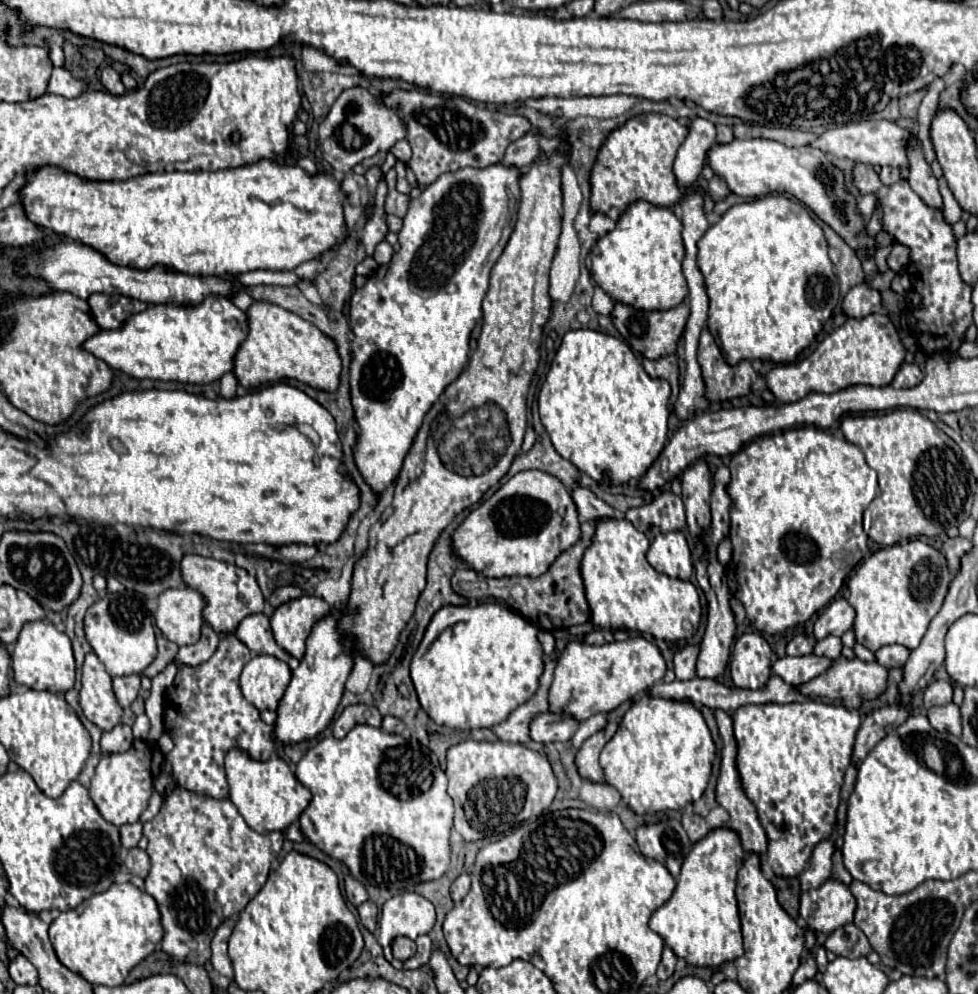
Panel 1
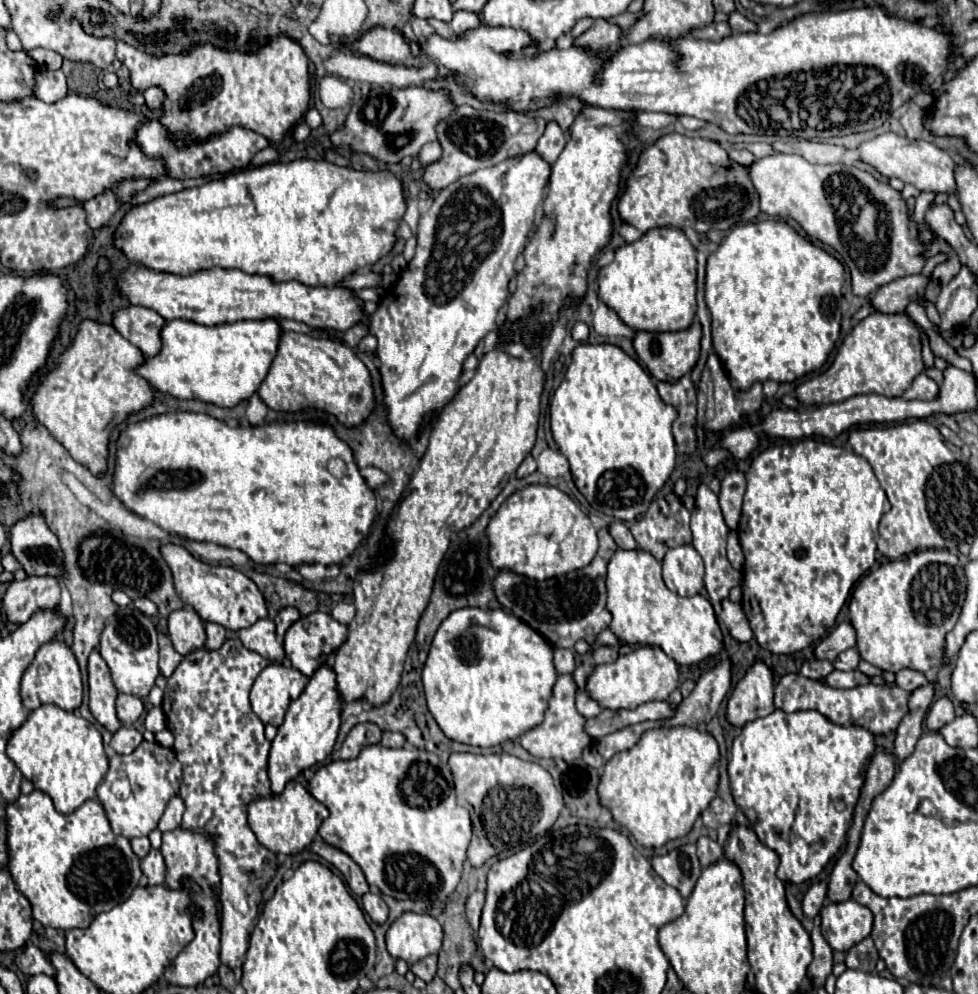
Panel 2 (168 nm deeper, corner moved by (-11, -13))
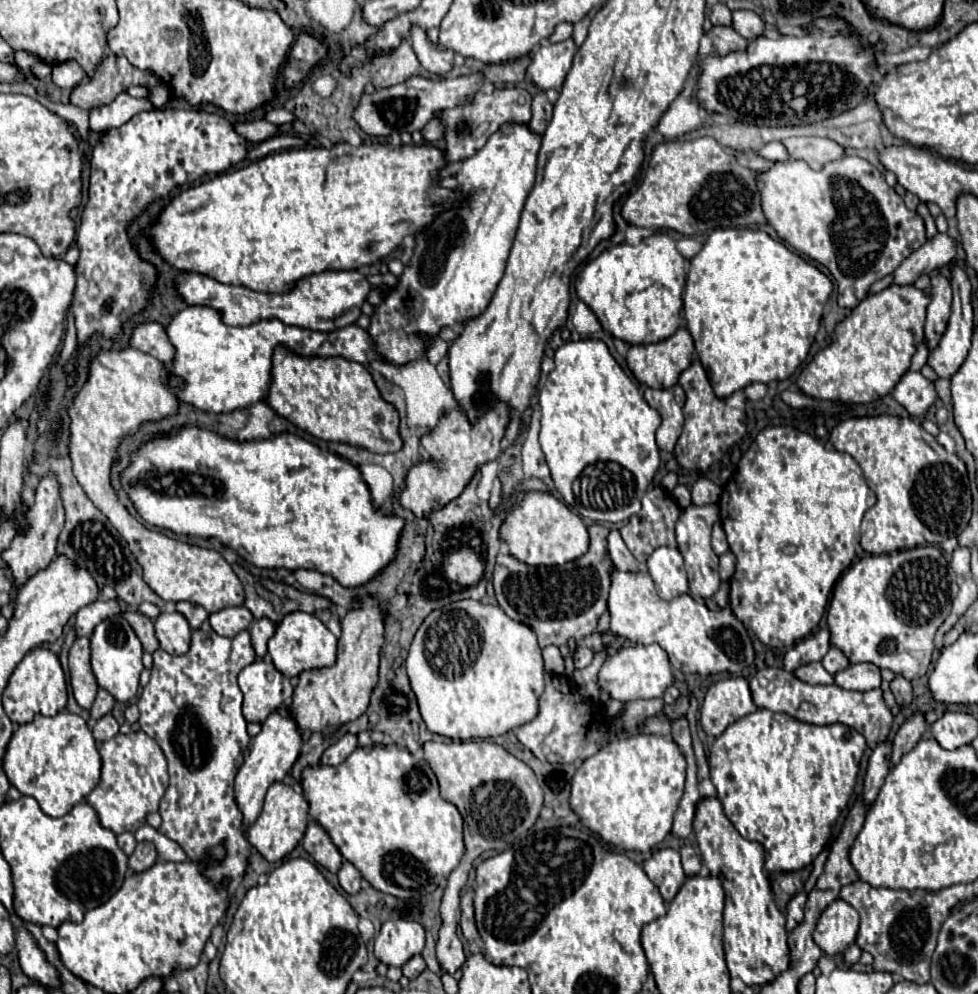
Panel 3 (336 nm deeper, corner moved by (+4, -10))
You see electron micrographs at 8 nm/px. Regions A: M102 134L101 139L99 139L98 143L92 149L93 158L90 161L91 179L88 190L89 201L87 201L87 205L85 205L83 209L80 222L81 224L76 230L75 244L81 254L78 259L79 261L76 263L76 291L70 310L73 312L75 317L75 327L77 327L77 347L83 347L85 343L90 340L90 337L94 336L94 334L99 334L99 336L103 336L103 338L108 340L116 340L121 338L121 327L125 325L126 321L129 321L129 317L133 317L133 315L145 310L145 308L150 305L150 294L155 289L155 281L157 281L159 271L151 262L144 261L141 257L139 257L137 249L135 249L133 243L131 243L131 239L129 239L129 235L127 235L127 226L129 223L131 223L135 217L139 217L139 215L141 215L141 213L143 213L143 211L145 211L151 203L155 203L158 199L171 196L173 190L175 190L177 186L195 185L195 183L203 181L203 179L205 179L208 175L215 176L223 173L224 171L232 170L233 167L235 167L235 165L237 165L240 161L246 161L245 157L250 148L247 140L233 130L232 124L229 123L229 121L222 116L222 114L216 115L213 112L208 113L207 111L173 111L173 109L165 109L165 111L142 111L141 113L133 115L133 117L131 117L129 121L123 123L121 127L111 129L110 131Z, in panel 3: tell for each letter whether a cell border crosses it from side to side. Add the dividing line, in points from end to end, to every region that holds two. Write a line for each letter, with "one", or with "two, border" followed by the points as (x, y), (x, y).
A: one

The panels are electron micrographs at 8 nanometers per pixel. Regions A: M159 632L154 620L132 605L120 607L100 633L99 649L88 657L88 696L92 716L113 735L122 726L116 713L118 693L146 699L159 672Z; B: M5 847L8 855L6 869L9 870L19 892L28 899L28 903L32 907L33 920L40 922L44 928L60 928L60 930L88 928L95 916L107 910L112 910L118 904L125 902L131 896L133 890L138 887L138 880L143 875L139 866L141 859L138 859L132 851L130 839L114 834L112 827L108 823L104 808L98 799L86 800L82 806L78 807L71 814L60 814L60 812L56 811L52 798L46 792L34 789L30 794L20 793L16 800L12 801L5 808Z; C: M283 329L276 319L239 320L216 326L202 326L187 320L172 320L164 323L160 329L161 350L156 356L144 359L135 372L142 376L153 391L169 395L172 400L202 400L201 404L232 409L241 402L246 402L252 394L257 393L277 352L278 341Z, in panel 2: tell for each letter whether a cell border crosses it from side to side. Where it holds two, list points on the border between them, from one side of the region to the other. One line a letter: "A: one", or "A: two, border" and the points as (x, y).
A: two, border (99, 649), (99, 653), (109, 669), (111, 680), (119, 692)
B: one
C: one

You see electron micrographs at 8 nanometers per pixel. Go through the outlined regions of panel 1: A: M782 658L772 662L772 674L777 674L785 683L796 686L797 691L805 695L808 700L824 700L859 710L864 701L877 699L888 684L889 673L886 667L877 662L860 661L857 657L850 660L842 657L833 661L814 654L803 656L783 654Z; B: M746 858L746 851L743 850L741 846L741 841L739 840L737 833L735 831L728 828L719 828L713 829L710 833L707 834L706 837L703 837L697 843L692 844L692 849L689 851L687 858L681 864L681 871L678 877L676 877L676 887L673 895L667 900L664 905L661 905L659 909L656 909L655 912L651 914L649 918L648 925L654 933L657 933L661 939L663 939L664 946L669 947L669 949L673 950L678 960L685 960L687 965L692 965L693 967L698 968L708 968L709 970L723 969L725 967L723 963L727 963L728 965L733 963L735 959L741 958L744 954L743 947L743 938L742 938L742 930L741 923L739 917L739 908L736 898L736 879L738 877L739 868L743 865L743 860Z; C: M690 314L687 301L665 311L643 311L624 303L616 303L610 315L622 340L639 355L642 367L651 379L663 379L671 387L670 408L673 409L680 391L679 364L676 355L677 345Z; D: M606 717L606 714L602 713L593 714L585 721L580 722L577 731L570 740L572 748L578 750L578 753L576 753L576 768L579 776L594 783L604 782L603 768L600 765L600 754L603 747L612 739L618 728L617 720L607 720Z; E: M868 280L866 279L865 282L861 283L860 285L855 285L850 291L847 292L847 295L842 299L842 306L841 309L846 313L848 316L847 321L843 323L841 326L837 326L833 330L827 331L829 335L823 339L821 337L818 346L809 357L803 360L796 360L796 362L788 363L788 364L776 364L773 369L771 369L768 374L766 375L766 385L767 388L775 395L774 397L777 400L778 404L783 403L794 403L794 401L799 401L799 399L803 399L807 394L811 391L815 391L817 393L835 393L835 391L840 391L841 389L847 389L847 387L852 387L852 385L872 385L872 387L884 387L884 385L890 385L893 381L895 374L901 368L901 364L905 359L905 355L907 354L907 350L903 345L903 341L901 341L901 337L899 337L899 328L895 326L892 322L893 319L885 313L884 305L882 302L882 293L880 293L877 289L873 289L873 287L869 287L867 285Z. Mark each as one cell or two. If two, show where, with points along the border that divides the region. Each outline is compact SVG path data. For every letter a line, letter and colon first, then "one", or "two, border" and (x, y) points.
A: two, border (833, 661), (826, 671), (806, 682), (795, 685)
B: one
C: two, border (675, 354), (662, 355), (654, 359), (641, 358)
D: two, border (609, 720), (603, 728), (593, 733), (578, 749)
E: two, border (884, 313), (873, 312), (861, 318), (848, 317)

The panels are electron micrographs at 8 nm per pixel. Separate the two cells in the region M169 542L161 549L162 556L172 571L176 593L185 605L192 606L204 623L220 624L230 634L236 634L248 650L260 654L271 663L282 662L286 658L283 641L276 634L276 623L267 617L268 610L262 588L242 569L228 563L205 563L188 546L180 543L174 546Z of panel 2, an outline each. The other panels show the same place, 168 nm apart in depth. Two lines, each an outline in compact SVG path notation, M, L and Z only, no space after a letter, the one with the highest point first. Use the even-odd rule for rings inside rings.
M180 543L169 544L161 549L162 556L174 578L176 593L185 605L192 606L204 623L216 623L224 626L230 634L237 634L243 628L268 616L266 600L262 588L246 575L242 569L228 563L212 565L201 561L188 548Z
M268 617L258 620L250 628L239 630L236 635L245 648L271 663L280 663L286 658L283 641L276 634L276 623Z

